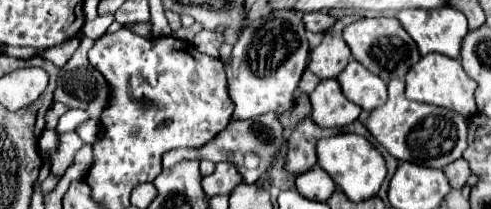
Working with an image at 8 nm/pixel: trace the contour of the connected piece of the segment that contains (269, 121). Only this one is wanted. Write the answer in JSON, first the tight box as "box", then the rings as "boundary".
{"box":[163,113,283,183],"boundary":[[[265,113],[265,115],[249,119],[249,121],[229,121],[227,129],[221,131],[205,147],[167,151],[163,155],[163,169],[173,167],[181,159],[199,159],[199,161],[209,159],[213,163],[227,161],[227,163],[233,163],[237,167],[237,171],[239,171],[239,175],[243,177],[245,183],[255,183],[259,177],[263,177],[273,167],[273,163],[277,161],[277,153],[279,153],[281,145],[283,145],[283,125],[279,123],[279,119],[275,115]]]}

